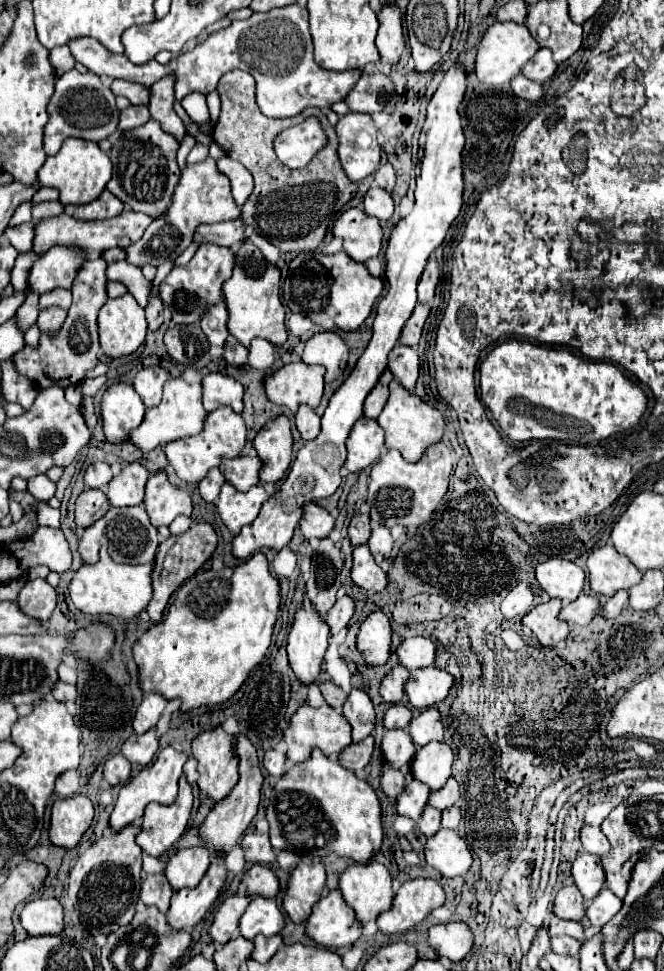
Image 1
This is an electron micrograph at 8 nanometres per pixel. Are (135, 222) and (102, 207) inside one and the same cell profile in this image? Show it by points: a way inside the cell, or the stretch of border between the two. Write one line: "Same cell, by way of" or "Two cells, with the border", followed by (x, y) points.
Two cells, with the border (63, 215), (82, 221), (97, 221), (116, 217), (116, 215), (119, 215), (127, 208)

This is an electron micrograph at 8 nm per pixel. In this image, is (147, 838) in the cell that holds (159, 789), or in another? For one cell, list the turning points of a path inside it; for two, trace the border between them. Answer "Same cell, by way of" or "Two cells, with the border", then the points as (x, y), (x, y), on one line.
Two cells, with the border (141, 820), (146, 807), (150, 803), (156, 802), (164, 805), (174, 803), (179, 791), (179, 780), (183, 774)

